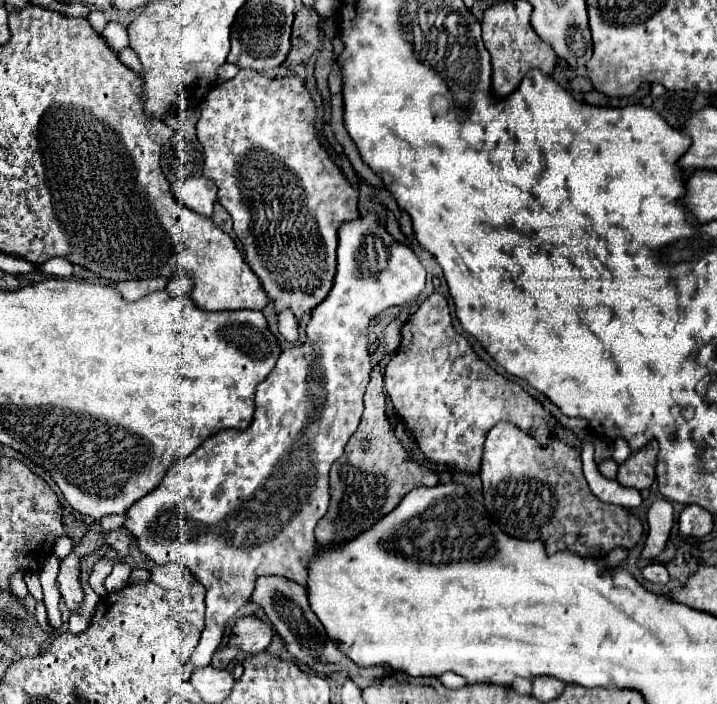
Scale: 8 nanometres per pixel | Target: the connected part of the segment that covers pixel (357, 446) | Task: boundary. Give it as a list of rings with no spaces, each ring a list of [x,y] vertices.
[[[380,365],[372,369],[370,383],[364,393],[364,417],[350,437],[346,451],[334,461],[330,469],[330,507],[328,513],[316,525],[316,547],[340,547],[354,539],[358,533],[372,527],[386,513],[390,513],[406,493],[420,485],[434,487],[440,483],[440,471],[416,463],[414,455],[396,439],[386,415],[384,377]]]

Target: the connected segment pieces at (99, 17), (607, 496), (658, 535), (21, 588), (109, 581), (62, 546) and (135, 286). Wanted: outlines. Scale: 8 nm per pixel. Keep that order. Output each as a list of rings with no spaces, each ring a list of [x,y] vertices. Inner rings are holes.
[[[90,11],[88,21],[90,21],[90,25],[94,27],[94,31],[96,31],[96,33],[102,33],[102,31],[104,31],[104,27],[106,27],[106,23],[108,23],[102,11]]]
[[[582,441],[582,469],[584,469],[584,477],[590,485],[590,491],[612,505],[622,505],[626,509],[634,509],[642,503],[640,491],[634,488],[624,487],[616,480],[606,479],[604,475],[600,475],[596,463],[594,463],[594,445],[590,441]]]
[[[658,499],[648,509],[648,539],[642,551],[642,557],[658,557],[664,547],[664,539],[668,539],[670,529],[674,523],[672,505],[666,499]]]
[[[16,571],[16,573],[10,577],[10,589],[12,589],[12,593],[18,595],[18,597],[26,597],[26,595],[28,595],[23,571]]]
[[[118,561],[112,567],[112,573],[104,579],[104,587],[126,587],[128,585],[128,575],[130,575],[130,567],[124,561]]]
[[[66,535],[56,537],[56,541],[54,541],[54,555],[58,559],[64,559],[64,555],[68,555],[70,551],[72,551],[72,539],[66,537]]]
[[[158,277],[158,279],[134,279],[134,281],[116,283],[116,289],[122,293],[124,299],[136,301],[136,299],[140,299],[152,291],[164,289],[166,283],[168,283],[168,279],[162,279],[162,277]]]

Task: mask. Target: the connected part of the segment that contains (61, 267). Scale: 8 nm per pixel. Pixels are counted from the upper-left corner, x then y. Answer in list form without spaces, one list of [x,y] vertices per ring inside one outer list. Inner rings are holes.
[[[64,257],[50,259],[50,261],[46,261],[44,265],[40,265],[40,269],[42,269],[44,273],[56,275],[56,277],[72,277],[72,263],[66,261]]]

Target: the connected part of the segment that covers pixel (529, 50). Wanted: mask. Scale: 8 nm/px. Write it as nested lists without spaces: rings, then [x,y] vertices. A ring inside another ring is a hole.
[[[502,1],[484,11],[484,19],[480,25],[484,45],[490,51],[490,63],[492,63],[490,91],[496,99],[508,97],[530,69],[540,69],[544,75],[550,75],[556,65],[554,49],[536,35],[536,31],[530,25],[530,15],[532,5],[526,1]]]

